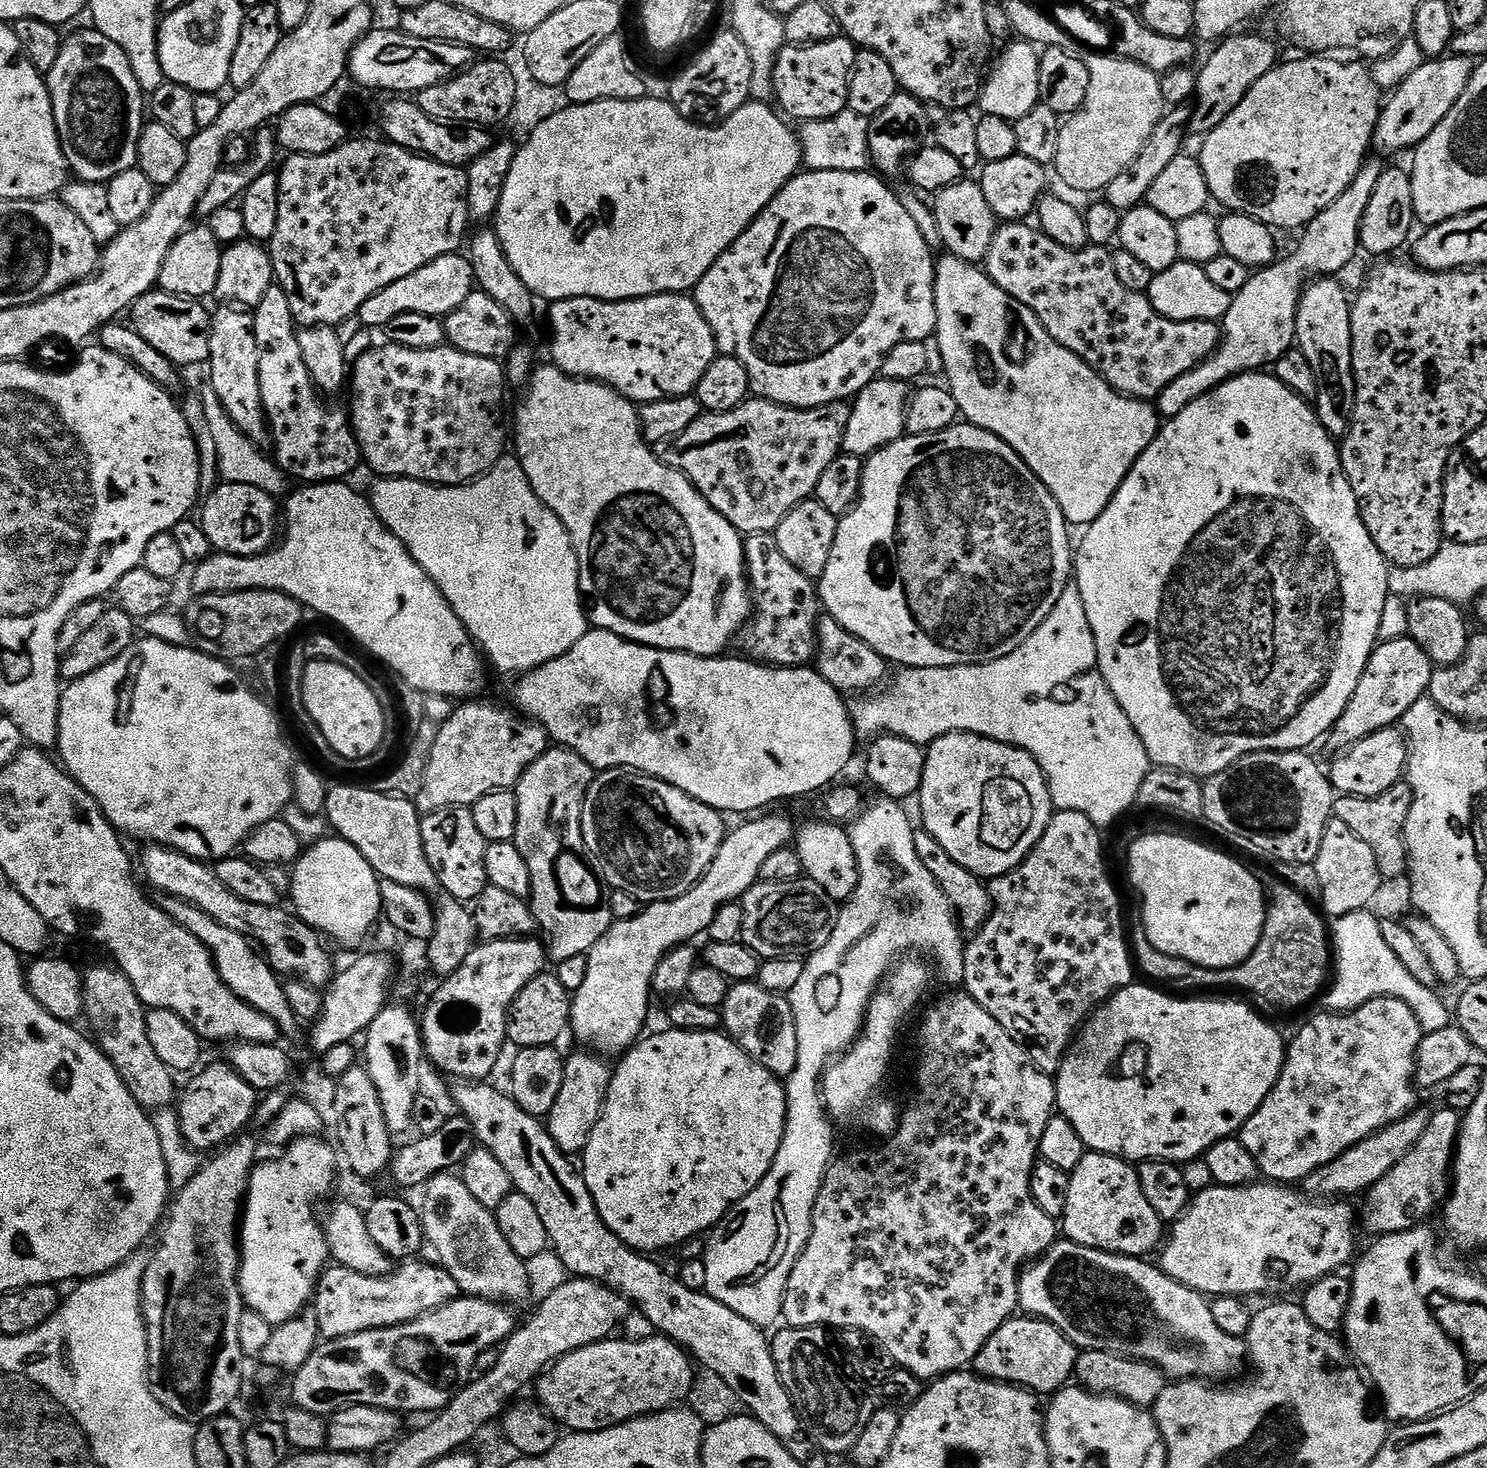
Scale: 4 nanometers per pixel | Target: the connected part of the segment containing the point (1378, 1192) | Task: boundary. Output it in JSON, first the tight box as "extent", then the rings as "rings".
{"extent":[1362,1107,1461,1237],"rings":[[[1437,1107],[1432,1112],[1430,1122],[1426,1126],[1426,1134],[1418,1138],[1414,1150],[1382,1178],[1374,1187],[1369,1188],[1362,1208],[1362,1228],[1373,1232],[1373,1237],[1389,1236],[1395,1232],[1405,1232],[1423,1225],[1432,1211],[1437,1211],[1442,1197],[1445,1195],[1444,1183],[1449,1183],[1450,1173],[1454,1168],[1456,1141],[1460,1138],[1461,1113],[1452,1108]]]}

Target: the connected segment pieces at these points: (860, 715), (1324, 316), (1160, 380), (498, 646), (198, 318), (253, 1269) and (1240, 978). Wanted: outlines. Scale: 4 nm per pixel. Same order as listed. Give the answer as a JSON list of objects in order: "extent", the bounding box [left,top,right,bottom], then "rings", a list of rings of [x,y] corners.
[{"extent":[851,582,1150,830],"rings":[[[1074,582],[1069,583],[1062,598],[1058,598],[1058,602],[1054,606],[1054,610],[1050,610],[1046,622],[1042,622],[1042,626],[1038,626],[1038,630],[1034,630],[1034,634],[1030,634],[1030,638],[1026,638],[1026,642],[1022,642],[1022,646],[1018,646],[1018,650],[1014,650],[1014,654],[1006,654],[1006,658],[998,658],[994,662],[986,662],[985,664],[959,664],[953,668],[901,667],[897,672],[900,673],[896,676],[896,685],[893,688],[885,687],[875,694],[868,694],[863,698],[853,699],[856,700],[854,702],[851,701],[852,726],[861,737],[875,738],[881,734],[887,734],[901,736],[915,744],[927,746],[938,737],[951,732],[972,732],[976,736],[988,736],[991,740],[1012,744],[1015,748],[1029,752],[1036,759],[1038,766],[1044,771],[1044,777],[1048,780],[1053,809],[1086,814],[1086,818],[1090,818],[1090,822],[1094,822],[1097,828],[1107,830],[1123,812],[1134,808],[1138,798],[1138,790],[1142,786],[1142,778],[1146,778],[1146,774],[1150,770],[1150,761],[1146,754],[1146,746],[1142,746],[1142,738],[1138,738],[1134,726],[1130,726],[1130,718],[1126,718],[1122,706],[1118,706],[1110,686],[1106,686],[1106,682],[1102,678],[1098,666],[1098,650],[1094,642],[1094,634],[1090,630],[1090,618],[1086,618],[1086,606],[1082,602],[1082,594]]]},{"extent":[1295,278,1356,438],"rings":[[[1317,278],[1304,289],[1300,305],[1298,306],[1298,318],[1296,319],[1295,347],[1306,354],[1314,370],[1314,378],[1318,378],[1318,394],[1314,401],[1316,416],[1322,422],[1322,426],[1334,438],[1343,438],[1350,430],[1354,418],[1354,406],[1356,405],[1356,379],[1354,378],[1354,366],[1352,365],[1352,306],[1350,292],[1339,284],[1336,278]]]},{"extent":[982,222,1222,401],"rings":[[[1028,222],[1001,223],[994,234],[994,242],[990,242],[988,257],[982,262],[984,271],[988,273],[988,277],[997,286],[1002,290],[1006,290],[1006,294],[1010,294],[1018,302],[1022,302],[1022,306],[1026,306],[1034,313],[1038,318],[1038,322],[1042,322],[1046,334],[1050,334],[1050,338],[1054,338],[1054,342],[1058,342],[1062,346],[1066,346],[1066,350],[1078,354],[1078,358],[1082,358],[1082,362],[1089,364],[1120,395],[1130,396],[1133,400],[1155,401],[1160,392],[1166,390],[1166,386],[1170,386],[1170,382],[1174,382],[1174,378],[1182,378],[1182,374],[1194,370],[1194,366],[1198,366],[1203,360],[1207,360],[1220,345],[1222,328],[1217,321],[1195,320],[1194,322],[1178,322],[1177,320],[1171,320],[1154,310],[1154,306],[1148,301],[1145,293],[1126,290],[1126,286],[1122,286],[1122,282],[1118,282],[1118,274],[1114,274],[1112,252],[1108,248],[1089,246],[1082,250],[1066,250],[1066,246],[1058,246],[1058,242],[1054,242],[1054,238],[1050,238],[1045,232],[1040,231],[1039,227],[1032,225],[1031,228],[1030,225],[1031,223]]]},{"extent":[370,454,590,678],"rings":[[[505,454],[484,476],[469,484],[442,488],[417,480],[380,478],[370,491],[372,509],[426,570],[458,614],[477,648],[504,676],[519,678],[566,654],[590,625],[580,594],[580,567],[566,526],[534,494],[520,461]]]},{"extent":[130,290,212,366],"rings":[[[153,290],[132,303],[130,326],[138,334],[142,334],[142,338],[146,338],[146,342],[150,342],[154,350],[166,354],[170,362],[178,366],[184,366],[184,364],[204,366],[209,361],[210,330],[212,329],[212,312],[204,309],[204,306],[198,300]]]},{"extent":[238,1136,337,1326],"rings":[[[301,1136],[287,1145],[277,1160],[257,1163],[248,1178],[242,1219],[238,1225],[240,1297],[247,1307],[262,1314],[262,1318],[274,1326],[290,1322],[290,1318],[309,1307],[316,1291],[316,1282],[330,1260],[324,1229],[321,1221],[316,1221],[316,1203],[331,1194],[332,1183],[336,1180],[337,1153],[329,1144],[323,1144],[316,1136]]]},{"extent":[1203,883,1330,1008],"rings":[[[1269,883],[1266,900],[1268,913],[1254,954],[1233,968],[1203,969],[1204,984],[1208,988],[1229,988],[1229,993],[1241,997],[1265,1000],[1272,1008],[1304,1008],[1319,994],[1320,987],[1322,992],[1330,976],[1329,925],[1324,925],[1325,917],[1312,909],[1303,894],[1288,884]]]}]

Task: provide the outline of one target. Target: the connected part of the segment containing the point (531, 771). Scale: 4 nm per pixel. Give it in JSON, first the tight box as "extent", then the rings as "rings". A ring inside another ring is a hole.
{"extent":[514,746,614,962],"rings":[[[552,746],[542,754],[542,758],[538,758],[538,762],[534,762],[524,771],[514,789],[518,802],[518,830],[514,843],[518,854],[526,858],[526,866],[530,870],[532,887],[530,903],[536,927],[542,936],[544,932],[546,951],[556,962],[585,955],[614,923],[609,893],[600,877],[592,871],[589,861],[585,859],[588,851],[582,838],[582,806],[586,802],[586,794],[592,787],[594,787],[592,767],[568,748]]]}

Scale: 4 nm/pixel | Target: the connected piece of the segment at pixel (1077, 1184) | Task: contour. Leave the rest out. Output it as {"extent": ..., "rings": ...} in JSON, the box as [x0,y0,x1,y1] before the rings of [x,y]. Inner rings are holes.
{"extent":[1062,1150,1166,1258],"rings":[[[1088,1150],[1070,1173],[1070,1195],[1062,1217],[1062,1232],[1067,1239],[1087,1248],[1144,1258],[1149,1255],[1147,1252],[1155,1253],[1161,1247],[1166,1224],[1154,1214],[1154,1206],[1146,1202],[1139,1171],[1129,1161]]]}

